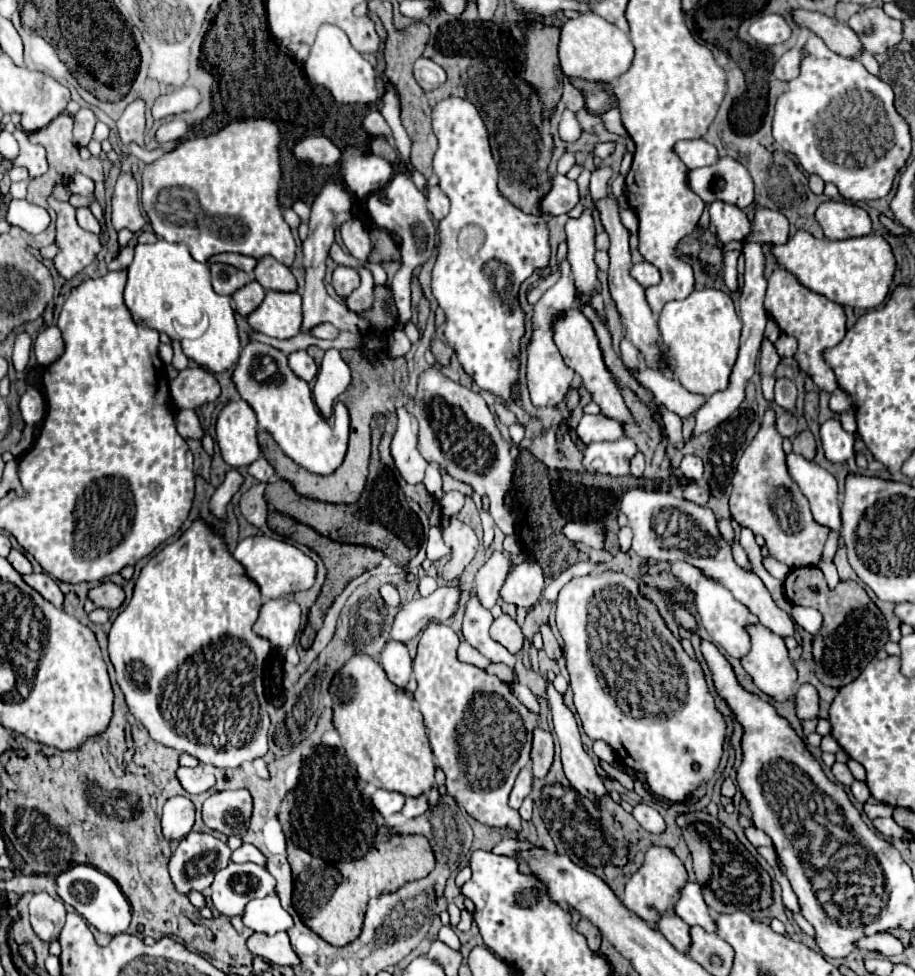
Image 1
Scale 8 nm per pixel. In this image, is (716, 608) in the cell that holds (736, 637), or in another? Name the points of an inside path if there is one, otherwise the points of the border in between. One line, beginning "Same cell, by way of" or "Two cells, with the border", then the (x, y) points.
Same cell, by way of (724, 624)

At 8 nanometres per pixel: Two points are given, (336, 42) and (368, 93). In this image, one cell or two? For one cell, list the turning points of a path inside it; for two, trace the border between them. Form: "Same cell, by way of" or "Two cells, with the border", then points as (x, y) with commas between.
Same cell, by way of (346, 69)

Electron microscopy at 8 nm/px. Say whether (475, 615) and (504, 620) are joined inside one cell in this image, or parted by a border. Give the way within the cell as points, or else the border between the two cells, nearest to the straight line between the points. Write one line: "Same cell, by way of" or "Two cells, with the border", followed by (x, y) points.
Two cells, with the border (494, 619), (489, 630), (490, 637), (500, 643), (501, 646), (504, 646), (512, 655), (517, 656)

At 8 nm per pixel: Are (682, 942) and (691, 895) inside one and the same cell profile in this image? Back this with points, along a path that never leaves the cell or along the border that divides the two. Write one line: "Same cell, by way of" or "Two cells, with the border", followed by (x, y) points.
Two cells, with the border (673, 913), (675, 914), (675, 916), (680, 917), (682, 921), (685, 921), (688, 925), (690, 925), (691, 928)

